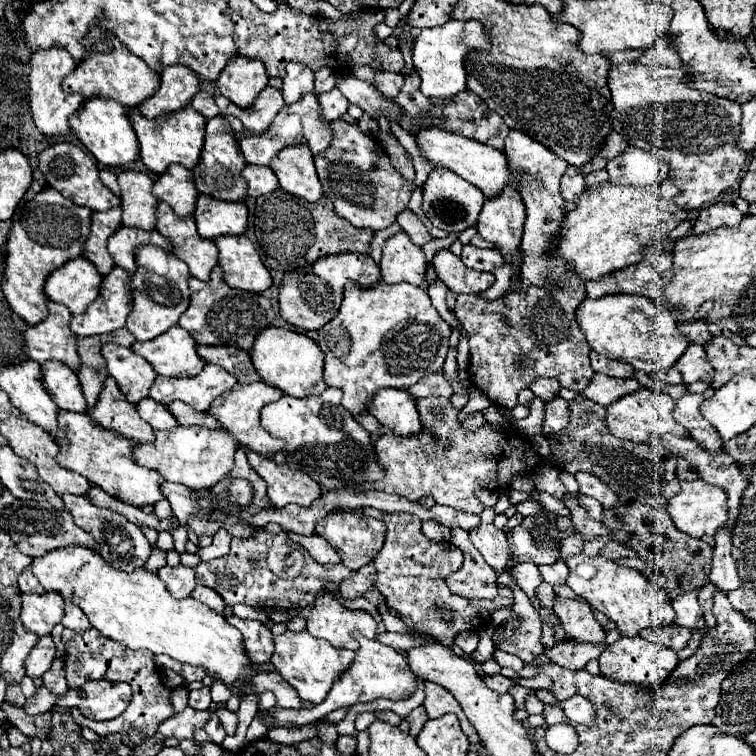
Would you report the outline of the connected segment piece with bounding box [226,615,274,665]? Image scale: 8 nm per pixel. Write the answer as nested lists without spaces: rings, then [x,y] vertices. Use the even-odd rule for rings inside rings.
[[[230,615],[226,621],[242,633],[244,651],[248,653],[248,659],[252,663],[260,665],[270,661],[274,653],[274,641],[272,641],[272,633],[268,625],[260,621],[252,621],[252,619],[240,619],[236,615]]]

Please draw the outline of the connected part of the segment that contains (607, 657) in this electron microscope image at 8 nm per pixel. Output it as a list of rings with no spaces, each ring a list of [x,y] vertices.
[[[622,637],[600,655],[598,663],[600,663],[600,673],[610,679],[660,689],[662,683],[666,681],[666,677],[678,665],[678,653],[674,649],[668,649],[662,645],[654,645],[652,641],[648,641],[644,637]]]

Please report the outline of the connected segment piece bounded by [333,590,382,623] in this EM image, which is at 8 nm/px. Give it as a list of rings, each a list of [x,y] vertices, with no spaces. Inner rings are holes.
[[[338,590],[333,592],[333,594],[336,597],[336,599],[338,599],[338,601],[340,601],[340,603],[342,603],[342,605],[344,605],[345,607],[348,607],[349,609],[363,609],[369,612],[372,615],[372,617],[374,617],[377,623],[382,621],[378,609],[374,607],[366,598],[361,597],[355,599],[354,601],[344,601]]]

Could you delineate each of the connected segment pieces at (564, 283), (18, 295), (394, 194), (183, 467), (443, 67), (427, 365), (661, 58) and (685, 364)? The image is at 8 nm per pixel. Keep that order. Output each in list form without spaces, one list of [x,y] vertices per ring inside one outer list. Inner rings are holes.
[[[510,131],[506,137],[504,155],[510,159],[514,169],[524,169],[520,177],[520,196],[526,205],[526,223],[524,223],[524,237],[522,237],[522,269],[520,269],[520,289],[508,291],[504,297],[494,301],[484,301],[478,293],[474,295],[458,295],[454,315],[460,319],[468,343],[470,343],[470,365],[468,365],[468,379],[476,389],[480,389],[496,407],[512,409],[518,405],[518,391],[528,389],[532,381],[540,377],[556,379],[562,387],[582,393],[592,381],[594,371],[590,367],[590,345],[584,341],[584,333],[580,333],[576,321],[576,307],[586,299],[584,281],[580,275],[554,255],[556,245],[560,243],[562,223],[566,217],[566,201],[560,195],[560,179],[568,167],[568,163],[548,151],[544,145],[534,141],[532,137]]]
[[[52,187],[40,191],[26,211],[26,217],[14,221],[8,233],[4,263],[6,279],[2,291],[12,311],[16,311],[28,325],[36,325],[48,315],[48,297],[44,293],[48,275],[84,253],[84,241],[88,239],[88,229],[92,225],[92,211],[64,199],[62,193]]]
[[[336,119],[330,123],[330,129],[332,141],[324,153],[314,157],[314,163],[324,185],[324,193],[332,195],[336,213],[358,229],[380,231],[390,227],[396,223],[400,211],[408,209],[416,183],[404,179],[404,175],[392,165],[392,159],[382,151],[380,143],[362,133],[356,123]]]
[[[178,425],[174,429],[156,431],[154,445],[140,445],[136,449],[136,463],[160,471],[166,481],[182,483],[192,489],[212,489],[232,471],[236,449],[240,449],[240,443],[230,433],[224,433],[224,429],[212,431],[208,427]]]
[[[448,21],[434,29],[422,29],[422,33],[416,37],[414,49],[412,49],[412,61],[414,69],[418,71],[422,85],[420,91],[426,97],[452,97],[458,91],[466,89],[466,57],[468,53],[488,51],[490,49],[490,37],[484,29],[482,21]]]
[[[378,281],[364,289],[348,283],[338,315],[320,329],[318,337],[318,345],[326,355],[324,381],[328,387],[338,387],[344,393],[342,405],[352,417],[364,415],[380,389],[406,389],[428,373],[440,371],[446,361],[450,333],[452,327],[430,303],[424,287]],[[346,333],[350,339],[348,353],[346,343],[342,343],[342,335],[346,339]]]
[[[650,47],[642,51],[640,57],[642,65],[660,65],[660,67],[678,67],[680,71],[684,71],[684,67],[680,65],[680,57],[676,57],[676,51],[670,47]]]
[[[690,345],[684,357],[680,357],[680,361],[674,367],[682,373],[682,381],[686,385],[694,381],[704,381],[704,383],[712,381],[712,365],[708,363],[706,353],[700,345]]]

